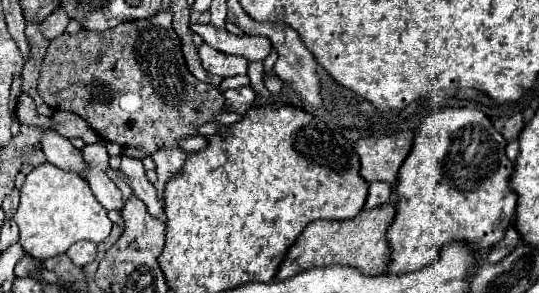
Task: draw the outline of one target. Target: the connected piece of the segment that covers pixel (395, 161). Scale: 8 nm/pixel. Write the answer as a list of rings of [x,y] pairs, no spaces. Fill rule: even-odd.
[[[402,131],[386,137],[364,137],[356,141],[356,153],[360,157],[360,175],[364,181],[384,181],[394,185],[398,181],[398,169],[408,157],[414,133]]]

